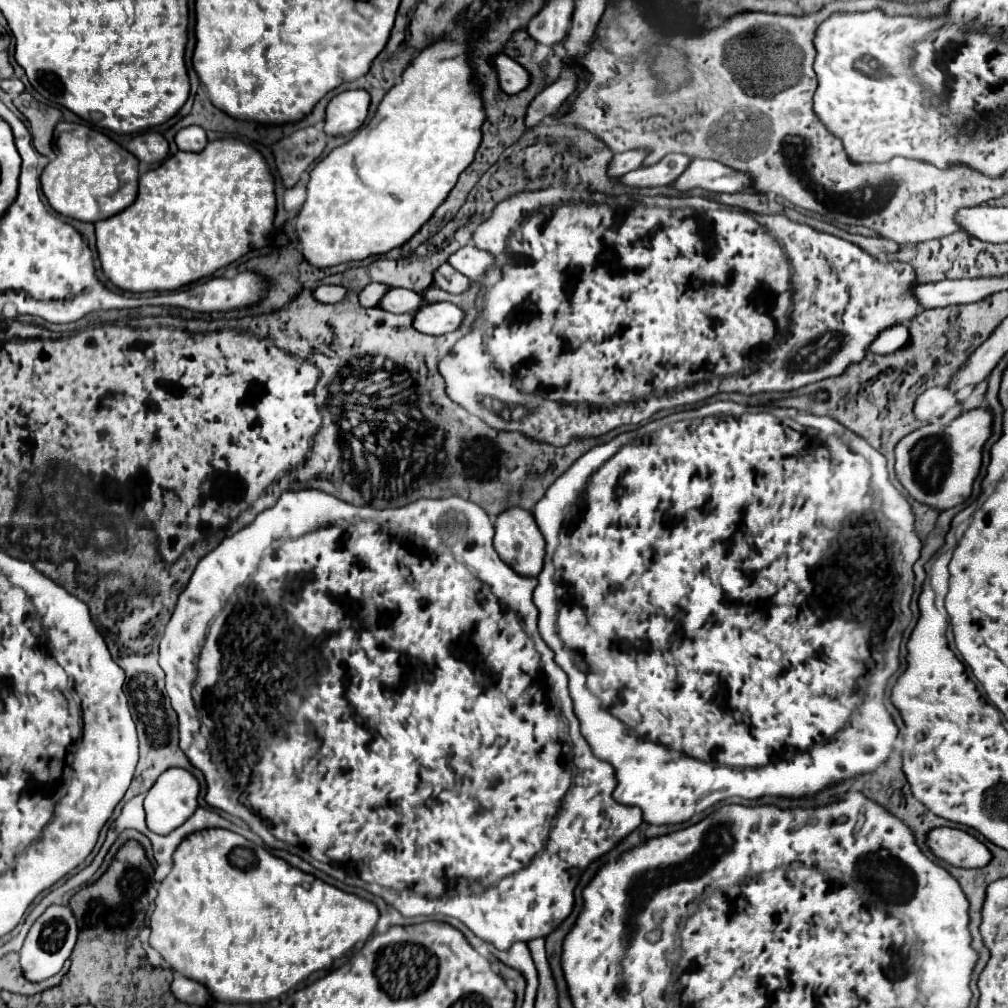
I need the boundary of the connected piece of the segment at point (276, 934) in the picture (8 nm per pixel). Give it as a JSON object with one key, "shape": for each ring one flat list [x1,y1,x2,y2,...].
{"shape":[[202,829,202,831,196,831,196,833,186,835,182,839,178,849,174,851,174,867,158,887,156,907,150,915,150,931,152,931,150,933,150,947,154,947,174,971,180,971,184,977,196,979,198,983,204,983,204,987,208,987,208,991,212,991,212,997,216,1001,258,1005,258,1003,268,1003,272,999,282,997,284,993,294,989,298,983,306,981,310,977,310,973,320,971,320,969,330,969,338,957,342,957,358,941,366,941,374,933,378,917,380,917,380,913,378,913,374,903,370,903,358,895,344,893,336,887,288,865,286,861,270,855,266,849,262,849,260,845,254,845,252,841,244,839,242,835,232,833,228,829]]}

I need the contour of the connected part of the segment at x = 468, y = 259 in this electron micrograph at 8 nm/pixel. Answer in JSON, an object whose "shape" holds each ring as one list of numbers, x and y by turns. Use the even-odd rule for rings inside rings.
{"shape":[[466,245,460,251,452,253,448,257,448,263,456,271,460,271,462,275,466,275,468,279,478,281,488,271,488,267,494,263,494,257,490,253,484,253,484,251,476,249,474,245]]}

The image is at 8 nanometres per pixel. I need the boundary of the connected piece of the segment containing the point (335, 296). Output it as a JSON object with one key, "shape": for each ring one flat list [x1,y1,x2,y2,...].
{"shape":[[320,285,314,293,314,299,318,299,320,303,338,303,340,299,344,299,344,287,340,285]]}

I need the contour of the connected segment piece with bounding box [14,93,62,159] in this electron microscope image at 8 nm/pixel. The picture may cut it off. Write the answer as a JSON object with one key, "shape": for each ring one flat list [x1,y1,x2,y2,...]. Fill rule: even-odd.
{"shape":[[30,93,18,95,14,99,14,105,30,123,30,133,32,133,36,151,52,159,54,157,54,153,52,153,52,131,54,131,54,125,60,121,62,111,58,107,34,101]]}

